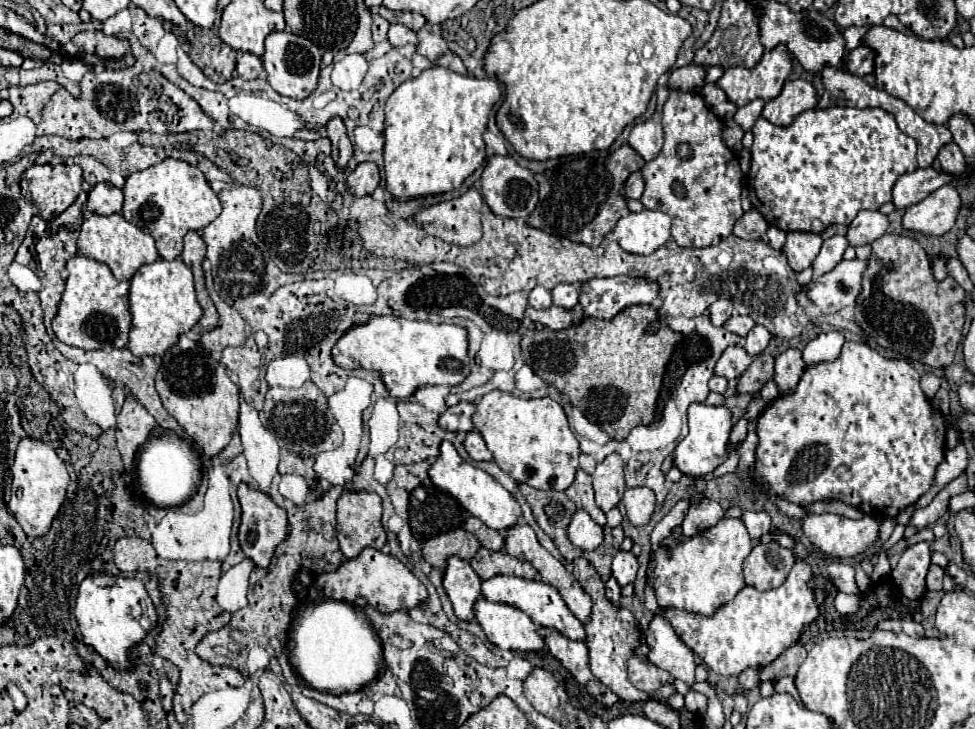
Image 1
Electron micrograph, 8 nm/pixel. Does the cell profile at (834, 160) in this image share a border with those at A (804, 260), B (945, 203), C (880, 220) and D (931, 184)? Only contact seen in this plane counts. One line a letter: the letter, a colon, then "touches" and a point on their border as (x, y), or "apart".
A: touches (804, 231)
B: apart
C: touches (860, 211)
D: touches (896, 180)

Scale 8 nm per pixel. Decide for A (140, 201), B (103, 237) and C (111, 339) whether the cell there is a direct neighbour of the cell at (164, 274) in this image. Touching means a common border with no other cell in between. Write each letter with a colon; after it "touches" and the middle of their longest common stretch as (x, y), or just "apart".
A: touches (169, 259)
B: touches (141, 266)
C: touches (130, 313)

